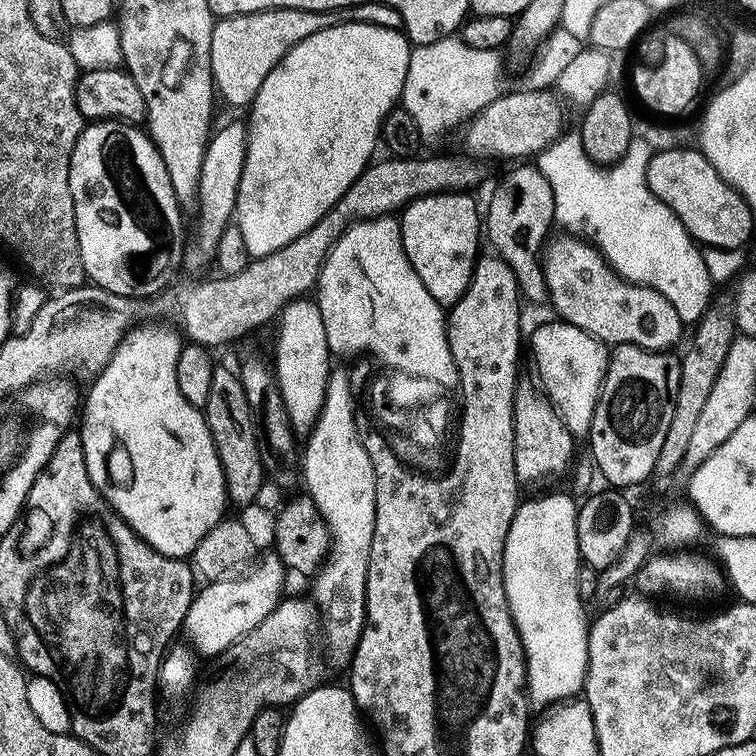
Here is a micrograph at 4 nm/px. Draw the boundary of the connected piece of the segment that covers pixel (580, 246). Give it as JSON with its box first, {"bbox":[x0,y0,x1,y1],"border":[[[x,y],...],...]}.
{"bbox":[542,238,680,352],"border":[[[564,238],[543,257],[542,267],[550,305],[565,324],[578,326],[606,346],[633,344],[651,352],[668,352],[680,340],[678,310],[658,290],[631,284],[608,265],[604,256],[583,238]]]}

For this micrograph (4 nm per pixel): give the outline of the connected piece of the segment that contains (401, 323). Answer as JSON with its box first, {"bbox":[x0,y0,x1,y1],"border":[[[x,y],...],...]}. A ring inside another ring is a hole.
{"bbox":[314,215,457,380],"border":[[[395,215],[359,220],[339,236],[320,271],[314,299],[322,314],[328,351],[333,357],[369,352],[377,356],[381,365],[396,364],[396,368],[408,368],[408,372],[420,372],[420,376],[432,376],[435,380],[457,380],[454,358],[448,349],[445,309],[422,286],[422,278],[414,274],[414,266],[410,266],[410,258],[406,258],[402,246],[400,222]]]}

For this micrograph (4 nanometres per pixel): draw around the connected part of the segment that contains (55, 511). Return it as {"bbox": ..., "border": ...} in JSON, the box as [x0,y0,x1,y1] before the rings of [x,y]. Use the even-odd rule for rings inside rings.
{"bbox":[22,432,107,542],"border":[[[69,432],[62,437],[54,454],[51,455],[50,462],[31,488],[27,507],[44,513],[44,518],[23,517],[22,522],[30,522],[30,528],[32,528],[30,540],[34,540],[34,542],[46,542],[48,538],[50,538],[50,542],[58,542],[56,538],[58,538],[60,522],[68,523],[71,520],[77,520],[78,517],[80,520],[94,520],[99,517],[98,512],[107,511],[107,504],[93,486],[86,470],[79,433]]]}

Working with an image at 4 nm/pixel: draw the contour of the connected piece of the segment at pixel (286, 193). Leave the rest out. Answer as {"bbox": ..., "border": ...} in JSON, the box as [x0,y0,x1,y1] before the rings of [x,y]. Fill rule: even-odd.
{"bbox":[234,24,412,257],"border":[[[335,24],[326,30],[318,30],[318,34],[310,34],[310,38],[302,38],[288,51],[288,55],[274,66],[274,70],[262,82],[262,86],[256,94],[255,106],[249,107],[248,120],[246,119],[246,137],[244,165],[242,176],[236,194],[236,211],[234,213],[235,227],[242,230],[242,238],[246,241],[246,250],[249,257],[265,256],[282,246],[286,242],[294,242],[298,234],[306,234],[314,222],[318,222],[333,208],[346,194],[346,190],[352,183],[364,173],[370,161],[373,159],[372,151],[376,148],[376,142],[381,139],[381,124],[388,112],[397,107],[403,94],[403,83],[406,82],[407,67],[410,63],[412,48],[410,41],[403,31],[395,32],[382,26],[370,26],[369,24]]]}

